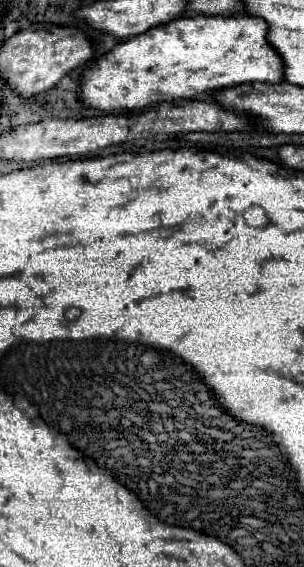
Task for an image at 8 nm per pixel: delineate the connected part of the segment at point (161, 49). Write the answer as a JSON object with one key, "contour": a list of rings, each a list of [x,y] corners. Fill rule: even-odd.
{"contour":[[[184,16],[176,22],[150,28],[150,32],[130,38],[124,44],[118,44],[108,54],[96,60],[82,76],[80,98],[84,104],[114,112],[114,110],[140,110],[158,102],[172,100],[190,100],[198,96],[208,96],[224,88],[250,82],[280,84],[284,80],[282,56],[268,42],[268,22],[260,16]]]}

